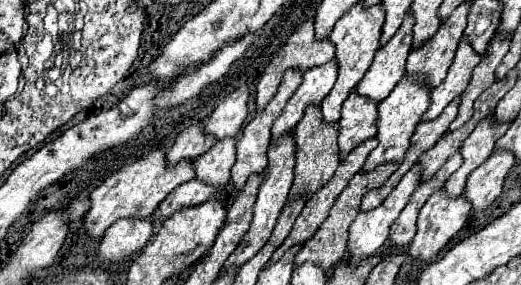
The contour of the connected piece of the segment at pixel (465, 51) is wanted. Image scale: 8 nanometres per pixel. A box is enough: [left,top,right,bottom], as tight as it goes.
[422,36,482,120]

